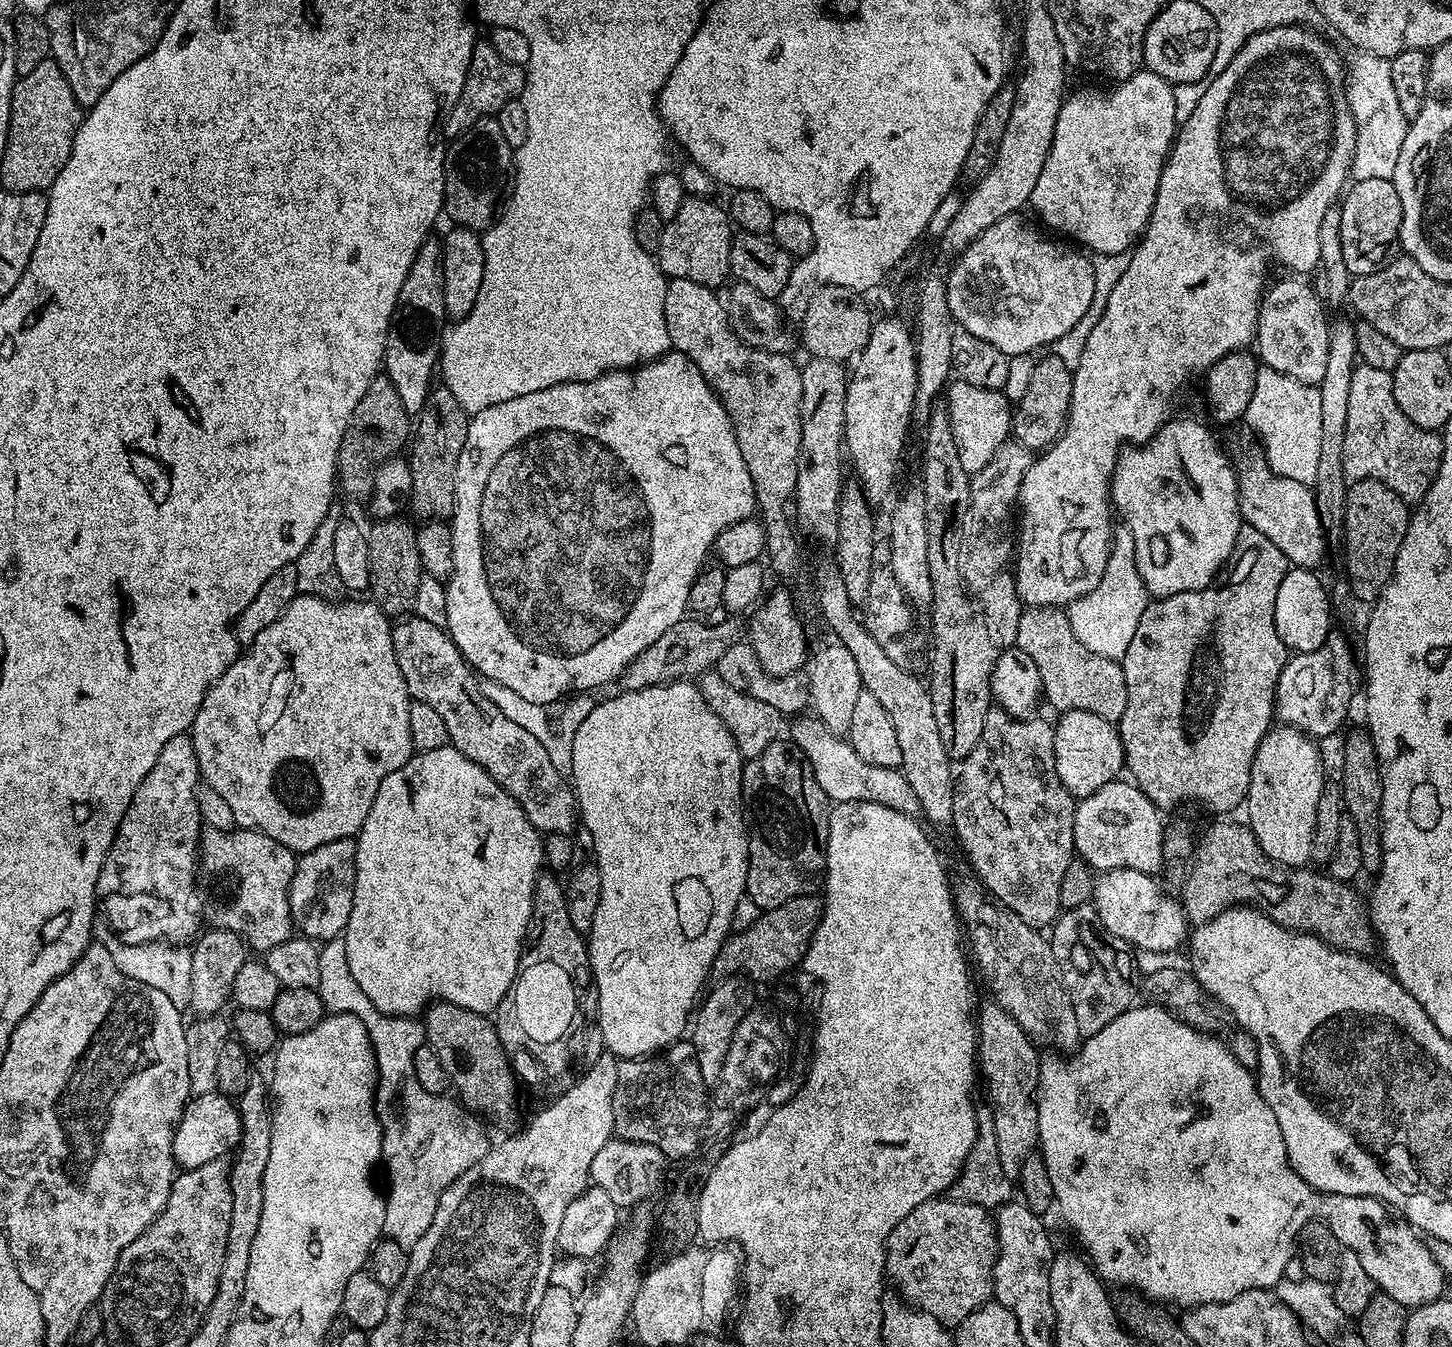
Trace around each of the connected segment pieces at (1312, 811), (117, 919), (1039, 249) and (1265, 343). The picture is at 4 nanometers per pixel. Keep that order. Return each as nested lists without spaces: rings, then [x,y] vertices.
[[[1272,726],[1262,738],[1250,766],[1246,823],[1252,829],[1254,838],[1258,838],[1258,846],[1262,846],[1266,858],[1281,864],[1283,868],[1303,868],[1312,860],[1312,839],[1314,822],[1318,816],[1318,798],[1326,787],[1324,760],[1316,746],[1318,744],[1315,739],[1296,728]]]
[[[191,735],[170,738],[170,742],[162,746],[162,754],[158,754],[154,770],[150,770],[150,774],[142,778],[142,786],[138,786],[118,826],[118,834],[106,854],[106,862],[100,871],[96,894],[103,919],[113,928],[116,937],[123,944],[167,942],[172,946],[184,946],[189,943],[188,939],[191,941],[201,931],[202,904],[201,901],[200,904],[196,901],[196,876],[198,880],[202,835],[196,787],[201,782],[200,767]]]
[[[1019,215],[1007,216],[990,226],[969,248],[963,249],[946,280],[946,302],[950,302],[953,321],[963,331],[998,346],[1008,357],[1035,353],[1043,344],[1052,346],[1073,330],[1090,308],[1095,294],[1093,261],[1075,247],[1063,248],[1039,236]]]
[[[1292,279],[1296,280],[1280,280],[1263,293],[1256,319],[1254,352],[1263,367],[1278,370],[1303,384],[1318,386],[1326,378],[1330,316],[1326,314],[1325,301],[1316,288],[1304,281],[1307,279]]]

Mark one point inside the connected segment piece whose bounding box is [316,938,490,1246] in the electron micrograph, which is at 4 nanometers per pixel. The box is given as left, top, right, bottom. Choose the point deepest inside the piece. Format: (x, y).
(427, 1144)

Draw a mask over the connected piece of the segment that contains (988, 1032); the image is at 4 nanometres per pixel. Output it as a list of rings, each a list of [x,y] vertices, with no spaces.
[[[999,1003],[984,1005],[976,1014],[977,1067],[981,1079],[986,1082],[986,1096],[989,1111],[994,1122],[995,1141],[998,1147],[998,1160],[1003,1176],[1013,1182],[1019,1181],[1022,1162],[1039,1143],[1038,1112],[1036,1102],[1037,1082],[1040,1078],[1041,1055],[1035,1041],[1024,1032],[1024,1028]]]

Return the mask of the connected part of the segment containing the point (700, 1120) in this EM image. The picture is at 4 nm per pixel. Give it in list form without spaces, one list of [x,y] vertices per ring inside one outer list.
[[[681,1038],[668,1048],[650,1056],[639,1056],[636,1060],[617,1059],[618,1082],[614,1082],[614,1132],[619,1139],[632,1144],[658,1146],[669,1161],[691,1158],[701,1147],[700,1131],[710,1120],[710,1092],[698,1070],[698,1054],[691,1039]]]

